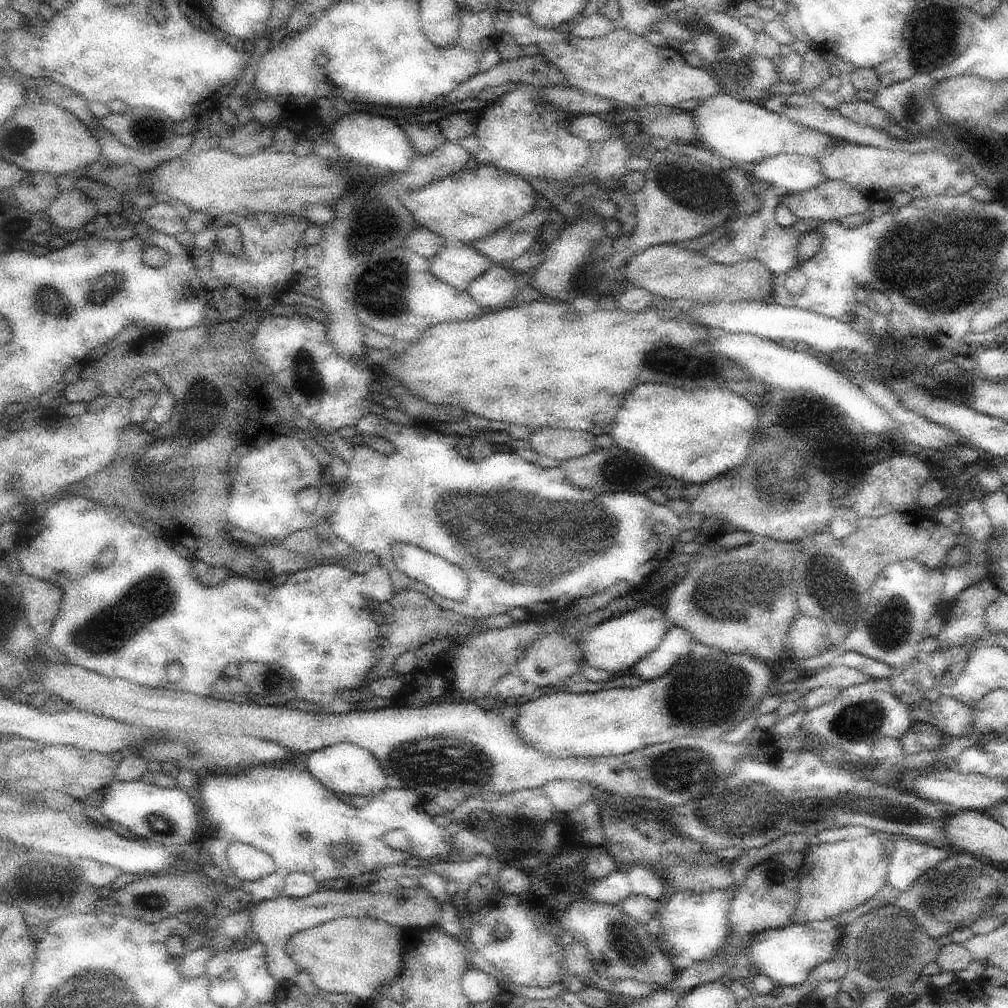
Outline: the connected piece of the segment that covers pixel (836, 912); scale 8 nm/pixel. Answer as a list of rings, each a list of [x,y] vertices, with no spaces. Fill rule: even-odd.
[[[874,833],[857,839],[846,838],[834,843],[821,843],[809,846],[804,851],[803,865],[799,870],[800,898],[797,914],[808,921],[838,919],[843,912],[850,912],[868,902],[882,887],[888,883],[889,864],[891,858]]]

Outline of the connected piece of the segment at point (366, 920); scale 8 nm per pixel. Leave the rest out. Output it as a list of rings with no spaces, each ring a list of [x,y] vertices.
[[[338,917],[314,928],[297,932],[288,941],[287,951],[298,968],[310,975],[319,990],[354,994],[362,1000],[368,1000],[398,984],[404,968],[406,933],[400,927],[372,917]]]

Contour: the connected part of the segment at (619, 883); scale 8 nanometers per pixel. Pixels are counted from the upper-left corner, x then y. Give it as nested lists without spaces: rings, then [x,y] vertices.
[[[616,870],[606,880],[597,884],[584,900],[621,907],[623,900],[630,895],[631,884],[628,875]]]

